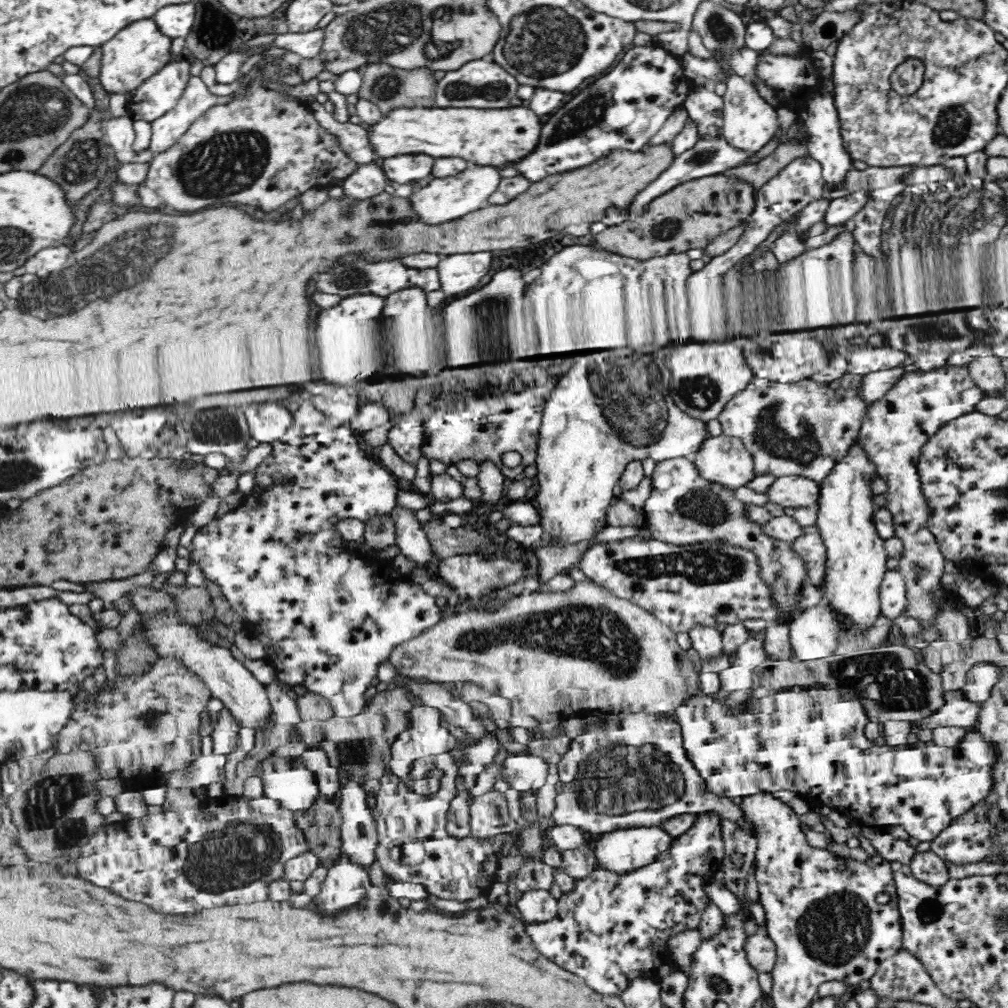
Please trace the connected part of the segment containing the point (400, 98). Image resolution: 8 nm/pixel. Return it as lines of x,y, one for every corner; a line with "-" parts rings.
380,61
364,67
362,82
358,96
378,104
380,112
388,112
388,108
396,108
400,104
434,104
436,98
436,74
430,68
416,70
400,70

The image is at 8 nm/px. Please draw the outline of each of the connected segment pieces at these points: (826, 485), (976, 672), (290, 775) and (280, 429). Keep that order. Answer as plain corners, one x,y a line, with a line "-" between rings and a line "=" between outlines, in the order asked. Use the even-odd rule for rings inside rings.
856,440
849,444
820,482
817,524
828,547
824,578
826,584
821,590
832,599
832,605
838,611
848,613
860,632
870,628
880,615
878,587
889,558
886,541
880,536
875,524
876,512
880,508
876,505
872,484
878,478
880,473
876,461
868,455
864,443
=
988,660
975,662
967,672
967,683
963,688
966,698
984,703
992,696
994,686
1002,680
1003,667
996,666
=
274,751
270,756
264,757
257,763
259,778
262,780
264,795
272,800
278,800
280,806
288,810
302,810
308,808
318,796
318,787
313,772
305,767
300,757
279,756
=
266,402
244,408
245,421
250,438
258,444
279,441
286,429
293,423
292,415
280,404

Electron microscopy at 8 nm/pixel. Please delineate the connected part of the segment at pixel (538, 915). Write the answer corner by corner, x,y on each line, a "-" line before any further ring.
533,888
522,893
516,907
524,919
550,920
556,914
557,899
545,888

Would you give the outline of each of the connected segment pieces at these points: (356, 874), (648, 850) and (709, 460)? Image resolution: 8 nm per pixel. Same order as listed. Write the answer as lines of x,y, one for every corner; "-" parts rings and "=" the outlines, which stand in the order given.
342,853
328,865
327,877
315,900
328,913
339,911
366,896
371,885
369,867
355,862
350,854
=
664,827
630,828
602,835
595,854
602,867
629,871
656,862
662,852
672,849
676,837
=
708,436
693,459
706,479
728,489
748,486
758,475
752,453
740,439
730,436

